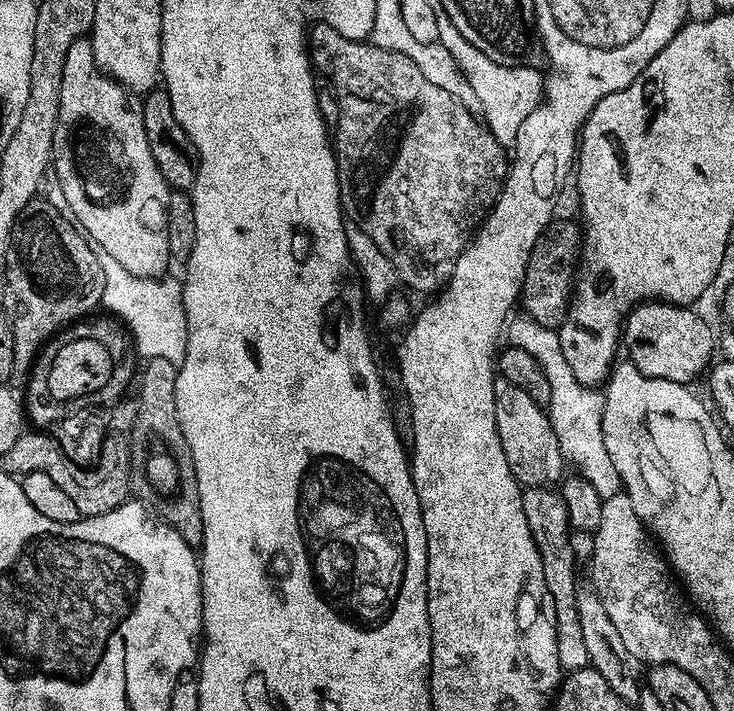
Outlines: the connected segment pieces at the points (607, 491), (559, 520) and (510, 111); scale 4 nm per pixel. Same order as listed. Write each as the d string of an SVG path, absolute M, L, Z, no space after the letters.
M520 314L517 320L507 321L506 340L511 347L526 350L526 354L538 358L538 366L542 366L542 370L546 370L546 378L550 378L550 402L546 413L560 443L563 459L576 467L578 475L594 486L603 501L621 492L620 475L618 470L614 470L614 461L602 438L604 401L601 393L574 378L574 370L570 370L570 362L566 362L566 354L562 354L559 331L540 325L527 314Z
M525 487L524 513L526 522L530 522L530 530L542 558L542 570L546 574L546 586L550 590L550 598L554 598L556 611L556 637L558 638L558 662L565 673L589 667L586 654L586 642L582 638L582 622L578 618L578 602L576 593L576 556L568 545L570 525L567 506L561 493L555 487Z
M437 7L436 13L439 43L450 50L454 62L458 62L462 74L470 82L470 90L474 90L479 111L484 111L483 123L500 144L515 145L522 122L526 122L526 118L544 99L544 76L535 68L511 68L494 62L494 58L486 58L486 54L482 54L478 46L466 42L466 38L458 32L458 26L454 26L450 14L446 14L444 8Z

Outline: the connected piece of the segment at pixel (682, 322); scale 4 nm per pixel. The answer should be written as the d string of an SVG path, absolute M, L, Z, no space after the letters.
M649 300L645 303L635 305L628 313L622 324L622 344L628 347L627 359L642 374L650 378L662 378L666 382L678 382L688 386L705 375L706 369L713 363L712 351L717 351L718 340L712 337L712 328L699 316L692 312L691 307L682 304L666 304L658 300Z

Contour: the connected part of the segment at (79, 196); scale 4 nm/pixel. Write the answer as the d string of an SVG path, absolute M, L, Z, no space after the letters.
M88 38L76 40L74 46L67 51L66 66L62 72L62 98L58 101L58 126L54 130L54 142L52 143L51 167L54 169L55 179L59 180L62 186L62 194L66 194L66 202L70 202L71 219L87 233L96 248L106 250L106 254L112 255L117 262L122 262L122 266L135 276L160 278L167 273L164 271L168 268L168 260L173 259L168 237L168 194L170 189L162 178L162 170L158 170L158 162L154 162L154 154L150 154L150 142L146 142L146 126L142 126L141 97L129 92L127 88L112 79L107 72L103 72L94 58L92 41Z

